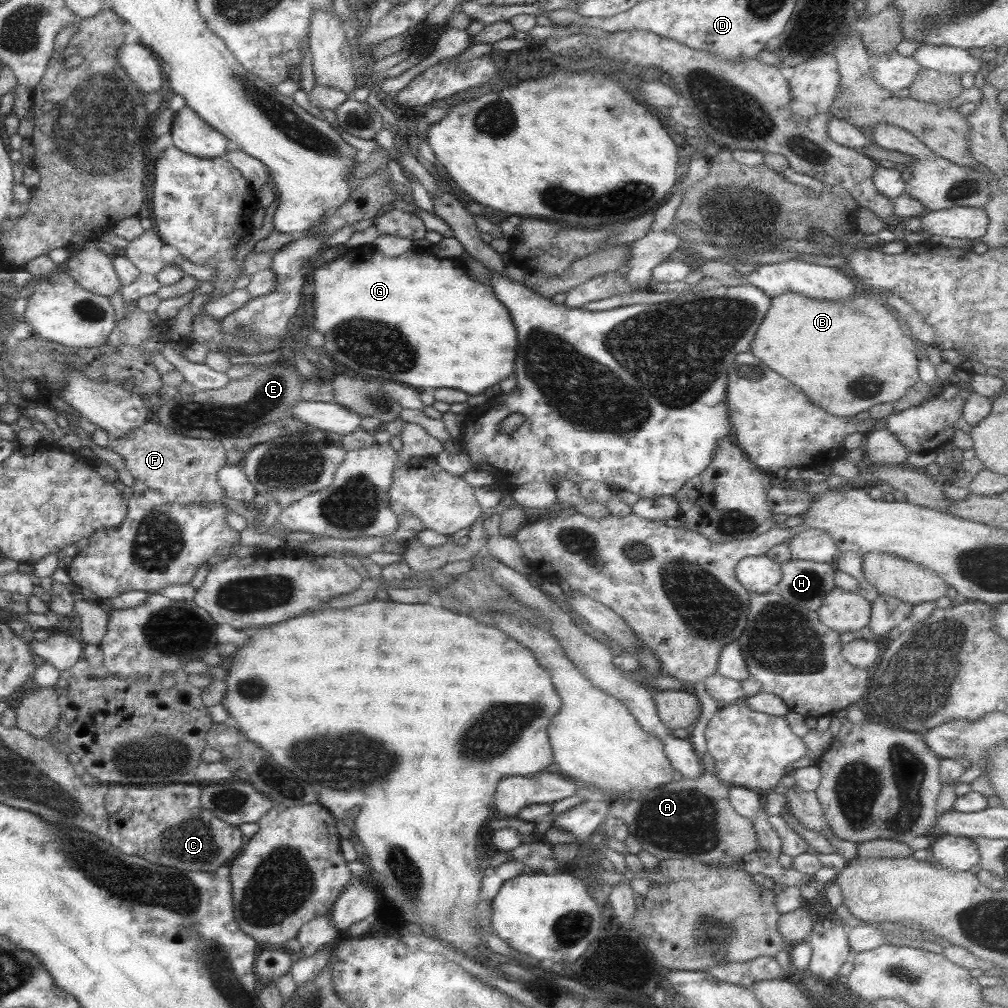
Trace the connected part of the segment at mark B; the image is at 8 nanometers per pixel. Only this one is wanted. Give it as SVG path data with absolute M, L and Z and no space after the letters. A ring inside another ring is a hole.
M859 286L856 289L854 296L844 302L811 300L794 292L774 296L748 350L763 365L794 384L813 404L831 416L854 416L874 404L895 402L919 380L919 355L912 334L901 332L891 310L887 310L890 307L885 304L881 293Z

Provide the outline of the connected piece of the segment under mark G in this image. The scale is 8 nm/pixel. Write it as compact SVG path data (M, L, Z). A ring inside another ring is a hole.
M415 248L392 257L373 252L369 260L361 259L357 262L346 262L345 259L338 256L313 271L311 286L313 286L313 324L311 324L311 328L323 334L322 346L318 351L331 360L339 362L341 366L353 370L353 373L399 382L399 384L405 384L405 386L417 390L455 388L455 390L461 390L470 395L480 394L481 390L489 388L491 384L497 384L499 380L503 380L505 376L509 376L513 372L513 358L515 358L515 350L517 350L517 341L515 327L507 309L495 298L489 285L471 280L464 267L457 266L457 263L451 258L442 259L431 252L421 252Z

